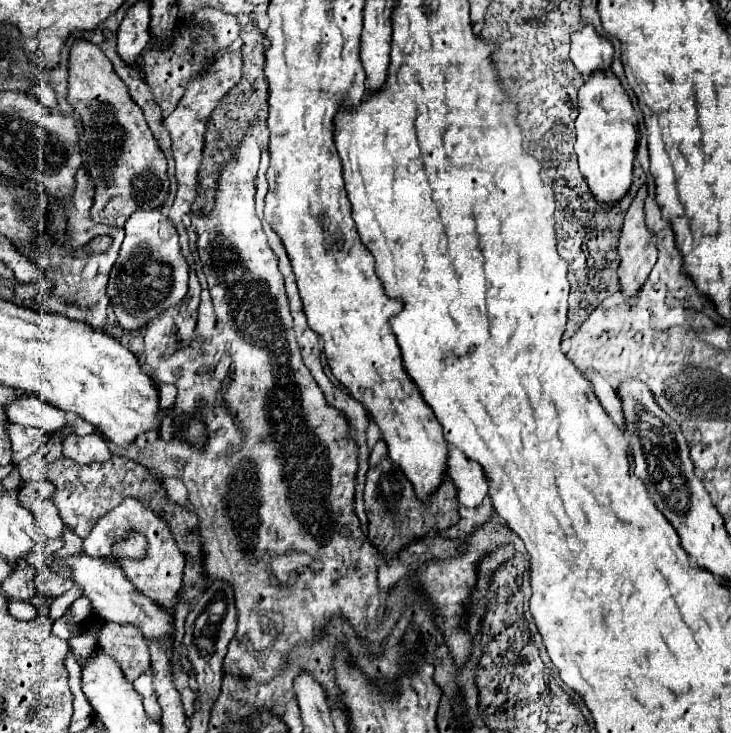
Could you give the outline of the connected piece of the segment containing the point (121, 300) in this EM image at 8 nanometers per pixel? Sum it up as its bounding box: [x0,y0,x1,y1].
[107,208,189,332]

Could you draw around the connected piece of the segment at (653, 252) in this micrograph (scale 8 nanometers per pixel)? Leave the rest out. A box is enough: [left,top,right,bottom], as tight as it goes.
[619,186,657,300]

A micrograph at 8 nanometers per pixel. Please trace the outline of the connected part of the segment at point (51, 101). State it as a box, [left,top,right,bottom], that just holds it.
[31,84,57,108]

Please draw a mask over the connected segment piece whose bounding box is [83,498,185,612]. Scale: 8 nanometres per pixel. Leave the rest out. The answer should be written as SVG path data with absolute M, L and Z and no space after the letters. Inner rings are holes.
M125 498L123 504L119 504L115 510L111 510L103 518L99 518L99 522L93 526L91 534L83 540L83 552L87 552L87 556L107 556L107 560L117 560L117 564L123 568L123 574L127 576L127 580L131 580L139 592L143 592L147 598L157 602L161 608L173 612L177 590L183 580L183 562L185 560L169 532L169 526L163 520L159 520L143 502L139 502L135 498ZM127 528L135 528L135 532L139 532L147 538L149 544L147 544L145 558L131 560L131 558L121 558L111 552L111 546L117 542L117 538L121 538L119 532L127 532Z

